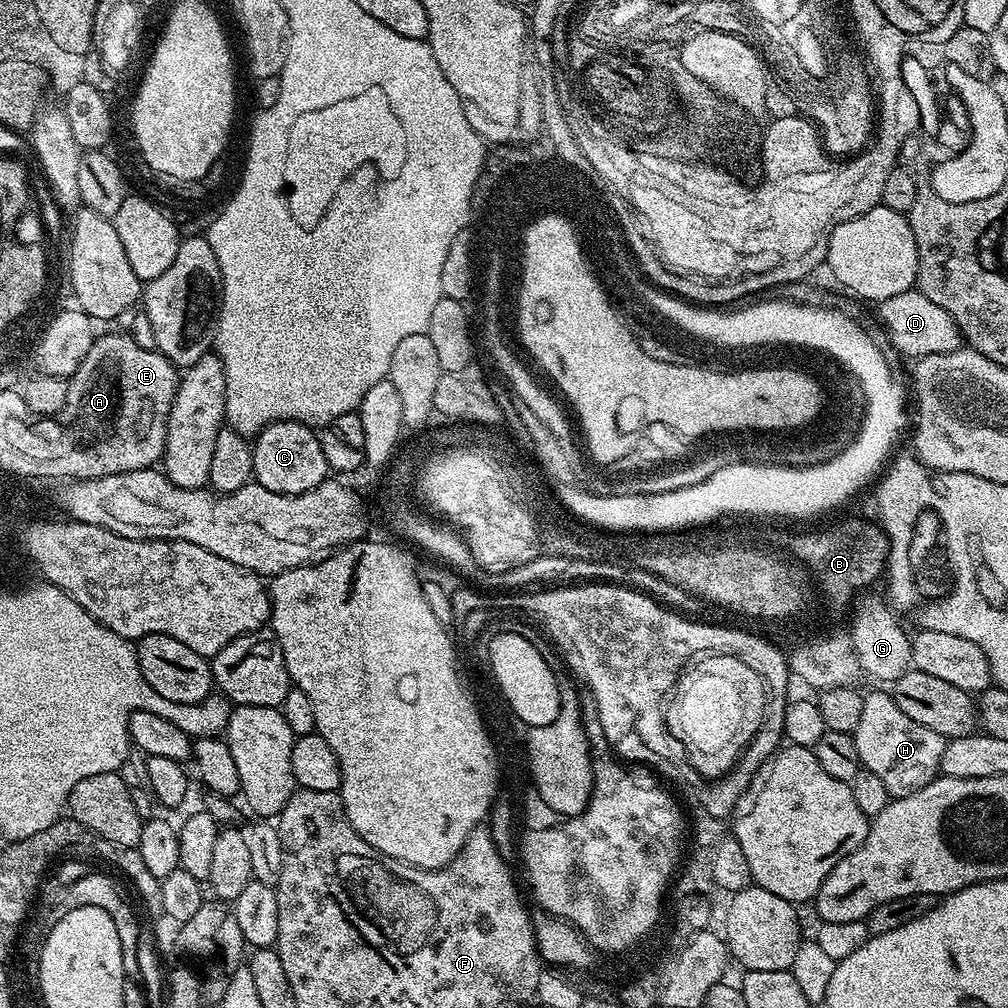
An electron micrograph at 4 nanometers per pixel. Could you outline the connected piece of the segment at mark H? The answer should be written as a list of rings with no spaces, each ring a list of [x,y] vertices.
[[[887,691],[864,696],[862,718],[858,720],[854,735],[861,765],[882,781],[889,797],[922,790],[922,786],[936,779],[940,771],[945,737],[934,734],[934,730],[926,730],[926,726],[922,726],[922,722],[914,722],[914,718],[906,718]]]

